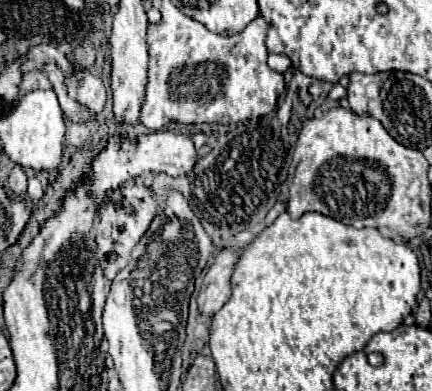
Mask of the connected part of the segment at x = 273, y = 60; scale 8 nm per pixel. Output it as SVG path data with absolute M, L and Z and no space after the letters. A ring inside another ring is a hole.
M268 54L268 66L276 72L286 72L290 68L290 58L286 58L284 54Z

